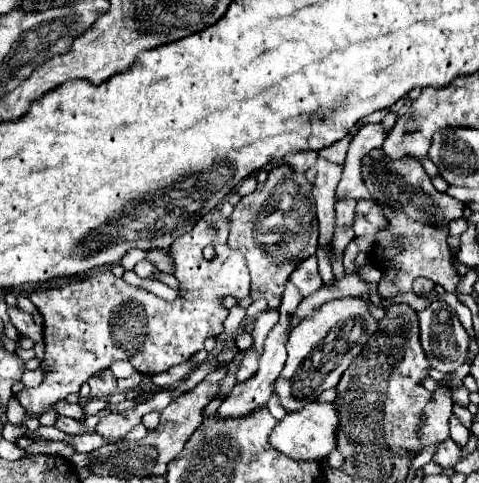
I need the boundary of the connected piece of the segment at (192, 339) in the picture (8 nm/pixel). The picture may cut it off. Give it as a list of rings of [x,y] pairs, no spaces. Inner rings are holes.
[[[211,209],[189,233],[171,243],[169,255],[175,265],[173,275],[179,281],[175,301],[165,301],[141,287],[127,285],[111,271],[65,287],[29,293],[29,299],[43,315],[45,357],[41,361],[43,383],[37,389],[25,389],[17,395],[27,415],[41,415],[59,399],[66,399],[69,393],[79,393],[79,387],[89,381],[89,377],[111,367],[117,359],[129,361],[143,375],[155,375],[163,373],[155,369],[169,369],[187,361],[193,353],[203,349],[205,339],[217,337],[229,315],[221,299],[225,295],[249,297],[245,257],[229,249],[227,235],[229,219],[223,217],[219,209]],[[211,225],[215,229],[211,229]],[[205,245],[215,245],[217,251],[209,261],[203,257]]]

